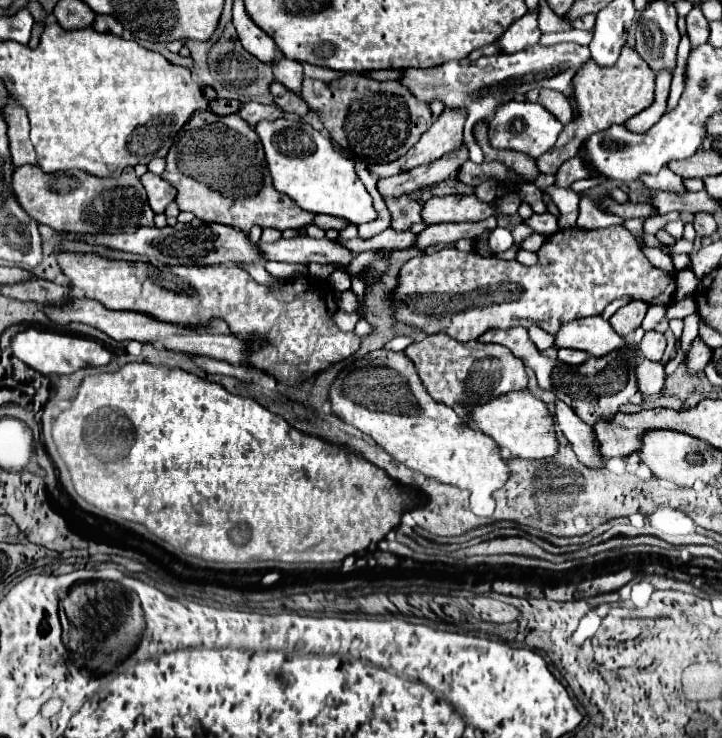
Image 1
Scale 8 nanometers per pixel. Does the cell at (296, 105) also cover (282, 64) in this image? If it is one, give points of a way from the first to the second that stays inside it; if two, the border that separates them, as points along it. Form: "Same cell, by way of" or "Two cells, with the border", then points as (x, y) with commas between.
Two cells, with the border (274, 80), (278, 81), (279, 83), (282, 83), (285, 87), (287, 87), (287, 89), (294, 91), (297, 95), (300, 95)

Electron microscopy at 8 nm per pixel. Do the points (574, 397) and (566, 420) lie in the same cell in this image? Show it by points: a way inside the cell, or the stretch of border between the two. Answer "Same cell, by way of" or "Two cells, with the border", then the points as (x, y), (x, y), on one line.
Two cells, with the border (557, 400), (563, 401), (565, 405), (568, 405), (575, 411), (576, 416), (579, 416), (582, 422), (593, 427)

